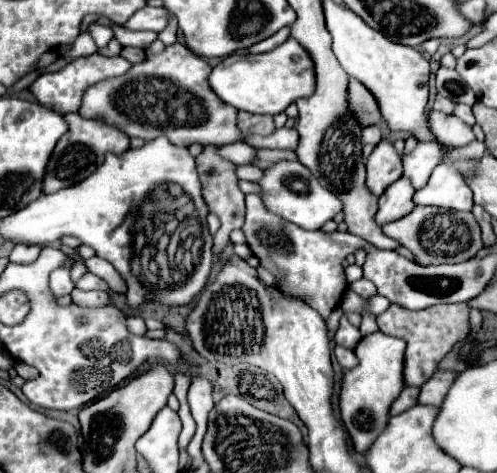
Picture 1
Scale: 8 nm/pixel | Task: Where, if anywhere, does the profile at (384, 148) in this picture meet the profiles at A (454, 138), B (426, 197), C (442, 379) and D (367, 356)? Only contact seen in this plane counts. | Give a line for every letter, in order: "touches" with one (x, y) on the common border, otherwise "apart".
A: apart
B: apart
C: apart
D: apart

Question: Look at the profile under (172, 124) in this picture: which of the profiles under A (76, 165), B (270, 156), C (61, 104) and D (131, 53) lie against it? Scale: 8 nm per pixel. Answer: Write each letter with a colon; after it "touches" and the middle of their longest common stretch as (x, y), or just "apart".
A: touches (105, 123)
B: touches (276, 148)
C: touches (99, 81)
D: touches (139, 61)

